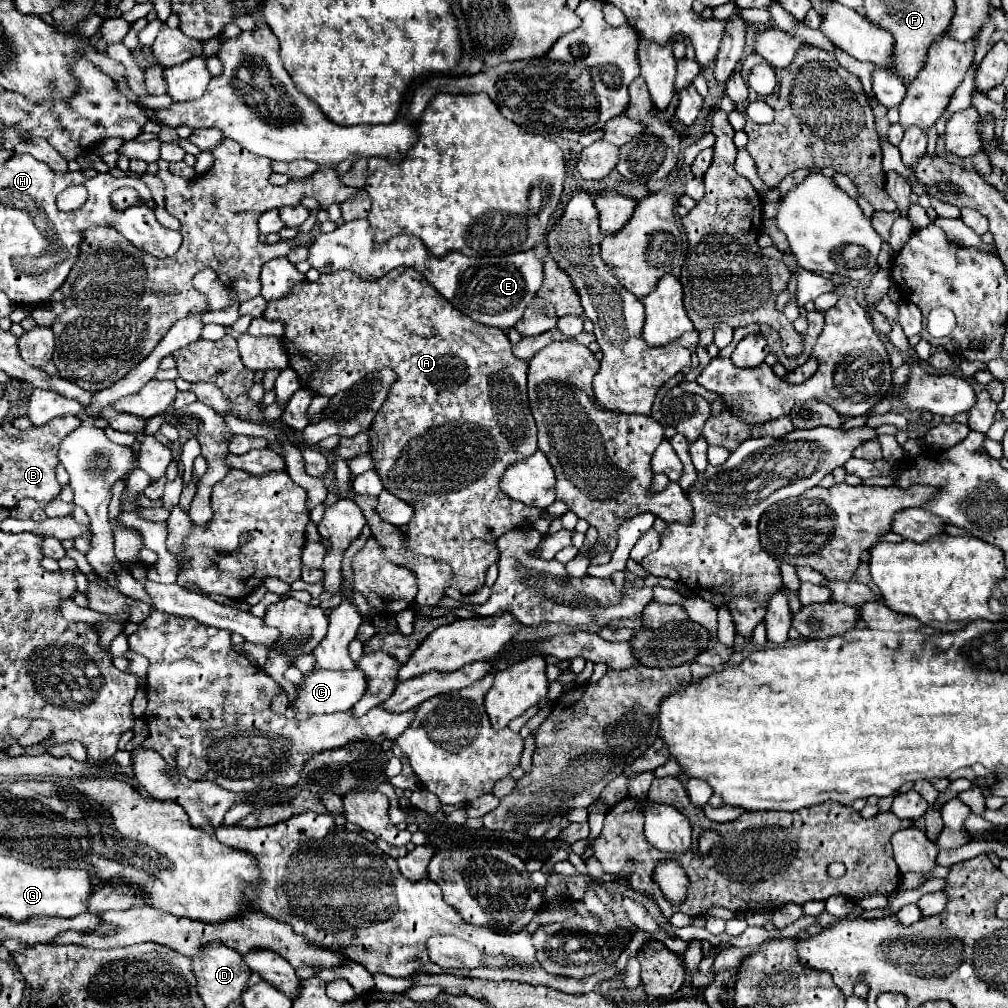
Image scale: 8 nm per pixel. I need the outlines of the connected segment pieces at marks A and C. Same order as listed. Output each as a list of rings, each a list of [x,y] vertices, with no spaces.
[[[393,269],[391,273],[387,273],[385,277],[381,277],[377,281],[363,281],[351,271],[333,271],[329,275],[321,275],[315,283],[303,281],[301,285],[295,285],[287,297],[271,301],[267,305],[263,317],[269,319],[269,321],[283,321],[285,333],[283,333],[281,341],[283,341],[283,347],[289,355],[289,367],[293,367],[297,371],[303,387],[311,389],[317,395],[331,398],[340,391],[351,389],[363,377],[377,371],[377,369],[383,369],[383,367],[391,367],[397,373],[397,381],[391,387],[389,395],[387,395],[387,401],[377,411],[377,417],[373,419],[373,425],[371,425],[371,445],[373,445],[371,457],[377,463],[375,471],[381,475],[383,487],[389,493],[407,501],[415,509],[415,517],[413,517],[413,521],[409,521],[409,525],[407,525],[409,529],[405,531],[405,535],[409,539],[407,541],[409,549],[415,551],[415,553],[421,553],[421,555],[427,555],[427,557],[441,559],[441,561],[449,563],[453,567],[453,573],[455,573],[455,579],[451,581],[451,587],[455,587],[461,595],[469,595],[469,593],[475,593],[477,589],[481,589],[483,581],[485,581],[485,569],[491,563],[497,561],[495,539],[501,537],[503,533],[507,533],[513,527],[531,525],[531,521],[541,517],[541,509],[521,505],[519,501],[509,499],[499,489],[499,479],[501,479],[505,467],[511,465],[513,461],[519,461],[523,457],[533,455],[535,449],[537,449],[537,427],[535,427],[535,421],[531,417],[529,403],[527,403],[527,363],[517,359],[511,353],[511,343],[509,343],[509,337],[505,335],[505,331],[499,329],[499,327],[489,327],[489,325],[475,323],[473,319],[465,317],[461,311],[457,311],[453,305],[449,305],[449,301],[445,301],[445,297],[441,297],[425,281],[425,277],[421,273],[417,273],[415,269]]]
[[[313,669],[297,683],[297,695],[291,705],[305,715],[315,713],[335,713],[335,711],[349,711],[365,693],[367,681],[359,669],[353,671],[329,671],[329,669]]]

